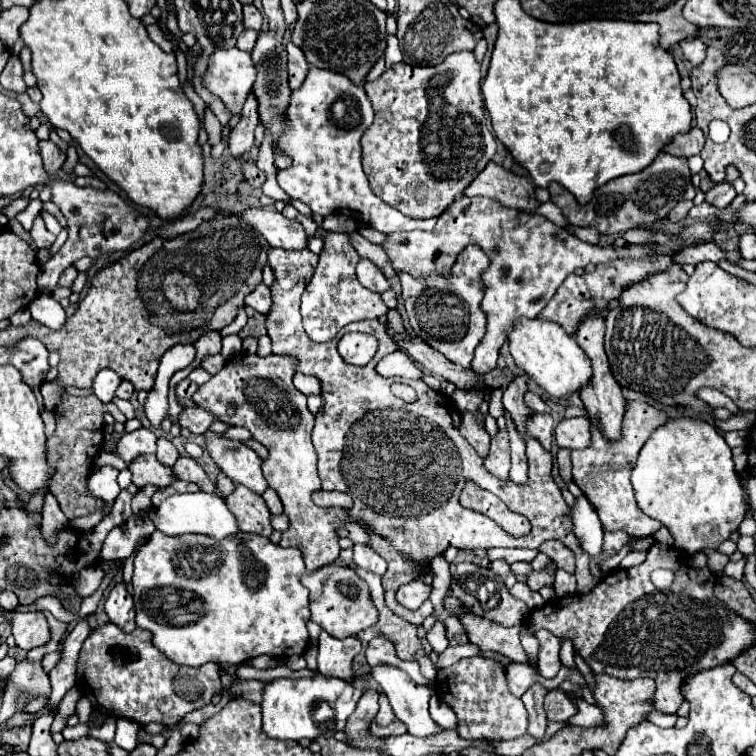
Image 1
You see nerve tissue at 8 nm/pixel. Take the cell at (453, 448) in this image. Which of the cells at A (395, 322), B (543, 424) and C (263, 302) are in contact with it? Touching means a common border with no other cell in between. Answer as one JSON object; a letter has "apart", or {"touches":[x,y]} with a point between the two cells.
{"A":{"touches":[387,332]},"B":{"touches":[539,443]},"C":{"touches":[271,301]}}

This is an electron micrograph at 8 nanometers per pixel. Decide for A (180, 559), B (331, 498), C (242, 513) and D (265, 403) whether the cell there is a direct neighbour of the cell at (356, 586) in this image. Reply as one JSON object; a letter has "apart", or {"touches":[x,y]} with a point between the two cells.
{"A":{"touches":[308,594]},"B":"apart","C":"apart","D":{"touches":[323,566]}}

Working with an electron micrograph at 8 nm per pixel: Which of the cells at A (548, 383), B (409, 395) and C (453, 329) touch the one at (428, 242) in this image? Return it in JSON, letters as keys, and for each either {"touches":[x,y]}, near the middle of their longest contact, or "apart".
{"A":{"touches":[516,322]},"B":"apart","C":{"touches":[481,283]}}

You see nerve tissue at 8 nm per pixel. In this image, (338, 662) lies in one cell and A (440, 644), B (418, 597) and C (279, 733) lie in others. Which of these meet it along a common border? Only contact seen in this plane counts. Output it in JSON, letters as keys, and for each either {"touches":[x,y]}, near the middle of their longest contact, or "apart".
{"A":"apart","B":"apart","C":{"touches":[334,676]}}

